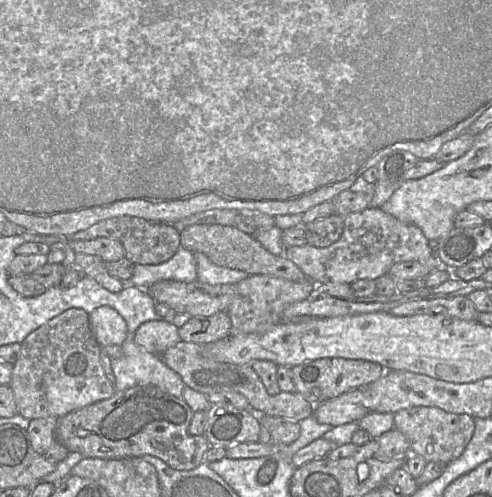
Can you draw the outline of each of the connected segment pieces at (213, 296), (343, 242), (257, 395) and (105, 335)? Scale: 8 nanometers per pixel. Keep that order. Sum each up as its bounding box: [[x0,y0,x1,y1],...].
[[147,280,237,317],[283,207,438,284],[160,340,315,423],[89,306,129,347]]

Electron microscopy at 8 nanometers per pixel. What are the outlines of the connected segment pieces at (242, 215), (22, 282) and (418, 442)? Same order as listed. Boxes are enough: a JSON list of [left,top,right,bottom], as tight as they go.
[[174,209,275,236],[9,263,70,297],[394,406,475,464]]

